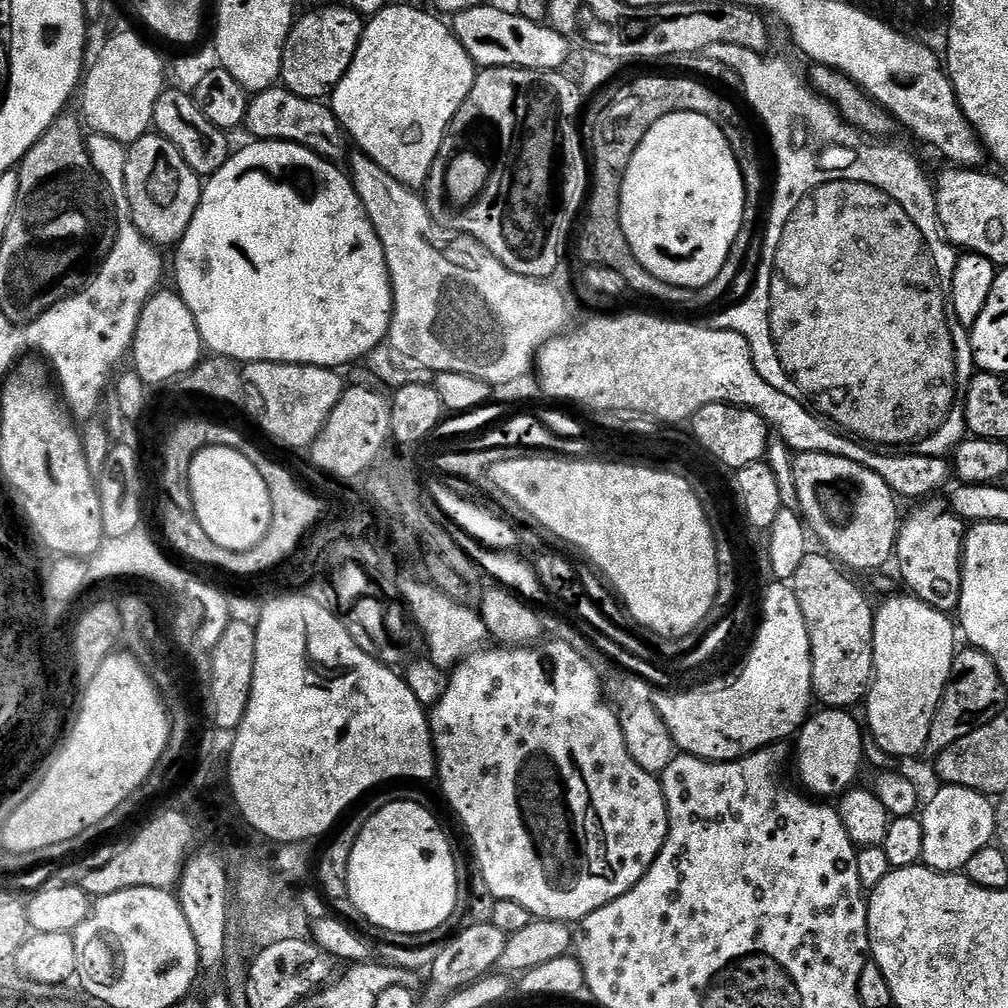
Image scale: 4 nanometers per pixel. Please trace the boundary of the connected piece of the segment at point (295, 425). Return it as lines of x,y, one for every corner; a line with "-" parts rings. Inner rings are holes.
257,360
245,363
243,370
244,400
249,414
270,439
288,448
307,449
316,441
346,387
339,371
313,364
275,364

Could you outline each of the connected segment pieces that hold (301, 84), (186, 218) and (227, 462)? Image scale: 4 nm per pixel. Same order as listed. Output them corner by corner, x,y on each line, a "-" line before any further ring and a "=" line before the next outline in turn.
340,2
316,8
303,16
304,13
293,23
286,38
280,80
289,92
302,98
324,100
331,97
346,70
350,70
350,62
354,62
366,20
353,8
346,8
=
162,135
138,138
126,151
126,203
134,226
157,249
179,245
200,205
202,178
186,166
186,158
=
205,446
190,466
190,490
192,491
192,512
198,518
198,522
202,522
202,530
206,530
206,534
214,538
218,546
241,552
258,546
258,542
266,538
266,530
270,530
272,525
270,490
262,474
252,465
251,459
245,453
233,448

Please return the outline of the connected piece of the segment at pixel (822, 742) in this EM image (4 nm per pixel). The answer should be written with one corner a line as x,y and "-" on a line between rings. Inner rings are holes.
820,710
817,716
809,715
794,740
794,764
796,760
796,772
805,784
803,787
816,798
836,798
847,792
848,764
865,763
865,737
862,725
854,720
851,711

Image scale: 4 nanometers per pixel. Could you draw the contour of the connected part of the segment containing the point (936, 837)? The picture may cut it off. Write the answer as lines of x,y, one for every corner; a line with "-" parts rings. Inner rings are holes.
944,784
930,804
922,808
922,862
936,872
963,873
966,862
978,854
978,850
989,847
993,843
992,835
996,832
996,808
991,799
978,790
970,790
966,786

